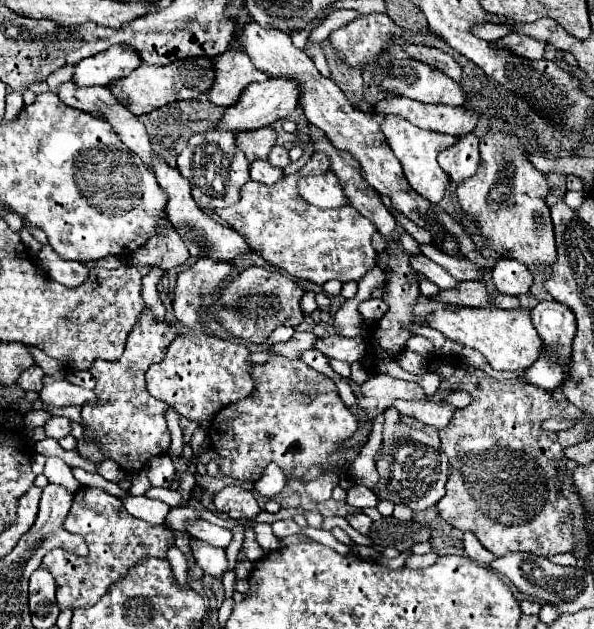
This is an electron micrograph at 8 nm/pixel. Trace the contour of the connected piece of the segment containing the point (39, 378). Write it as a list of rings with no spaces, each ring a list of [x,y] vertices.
[[[31,366],[31,368],[23,370],[23,374],[19,376],[17,384],[25,392],[41,392],[41,388],[43,388],[43,376],[45,376],[45,372],[39,366]]]

